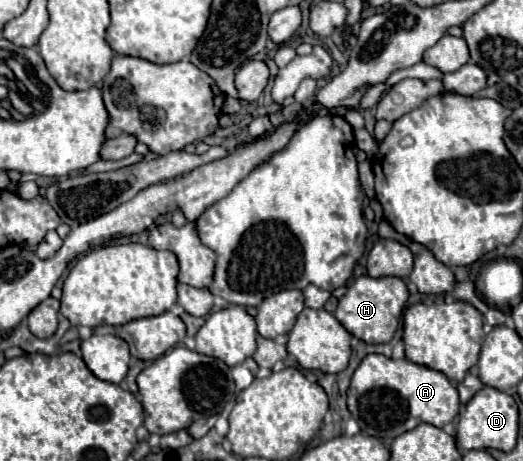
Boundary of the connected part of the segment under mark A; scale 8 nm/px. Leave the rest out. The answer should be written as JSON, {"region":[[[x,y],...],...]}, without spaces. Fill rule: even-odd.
{"region":[[[368,354],[352,374],[346,392],[346,406],[364,434],[374,438],[396,438],[422,422],[446,426],[460,410],[456,386],[438,370],[414,364],[410,360],[394,360],[382,354]]]}

